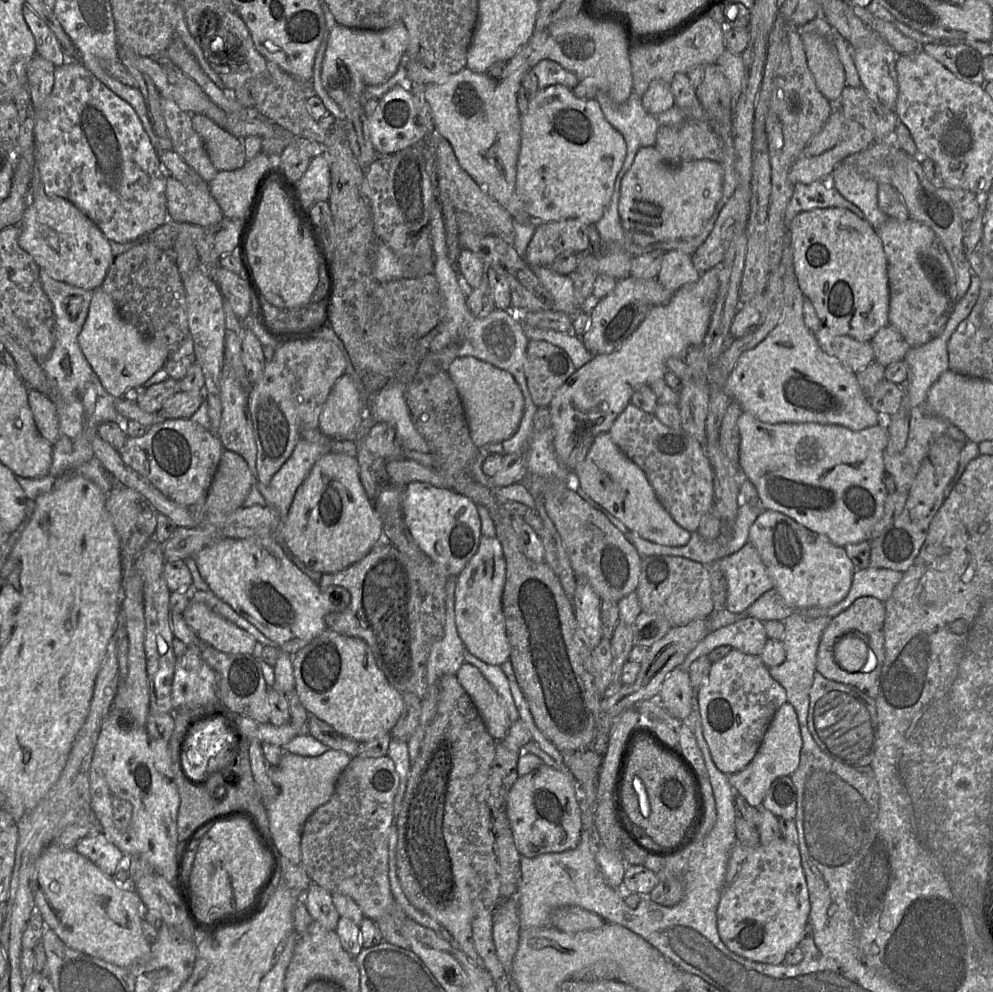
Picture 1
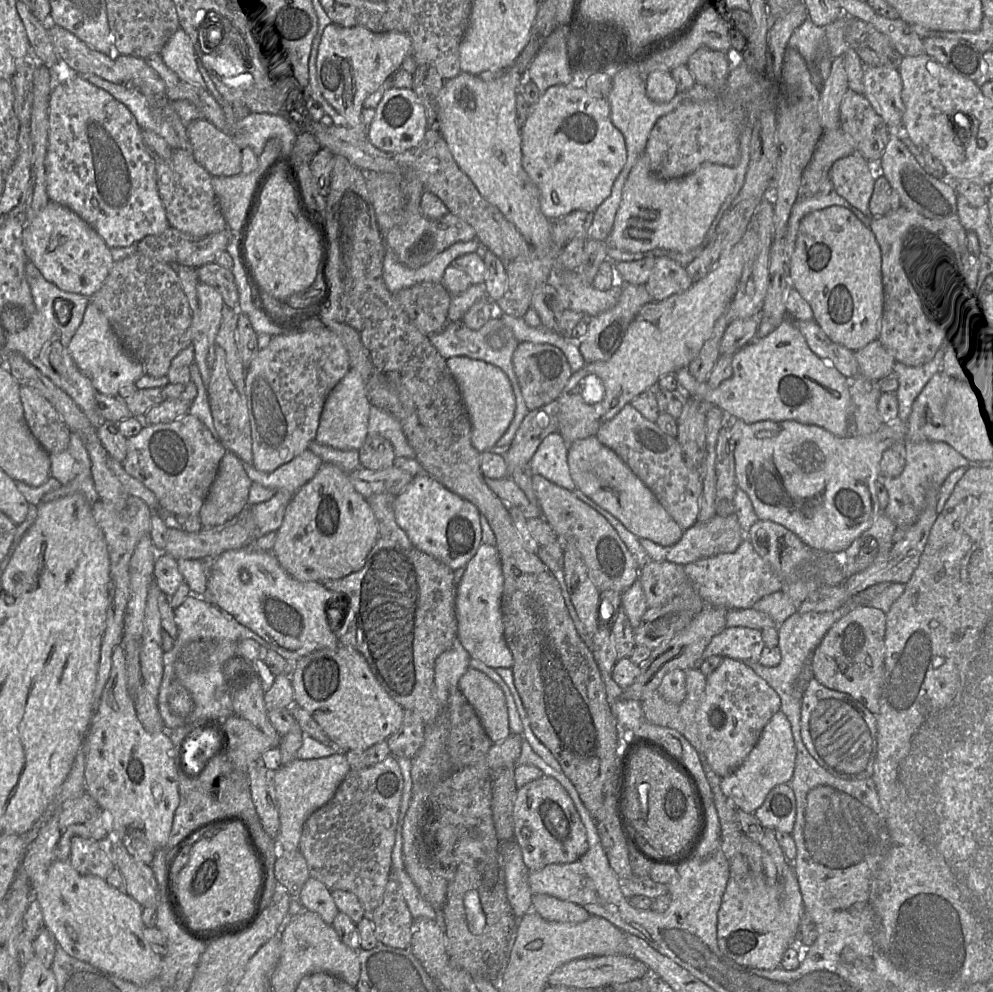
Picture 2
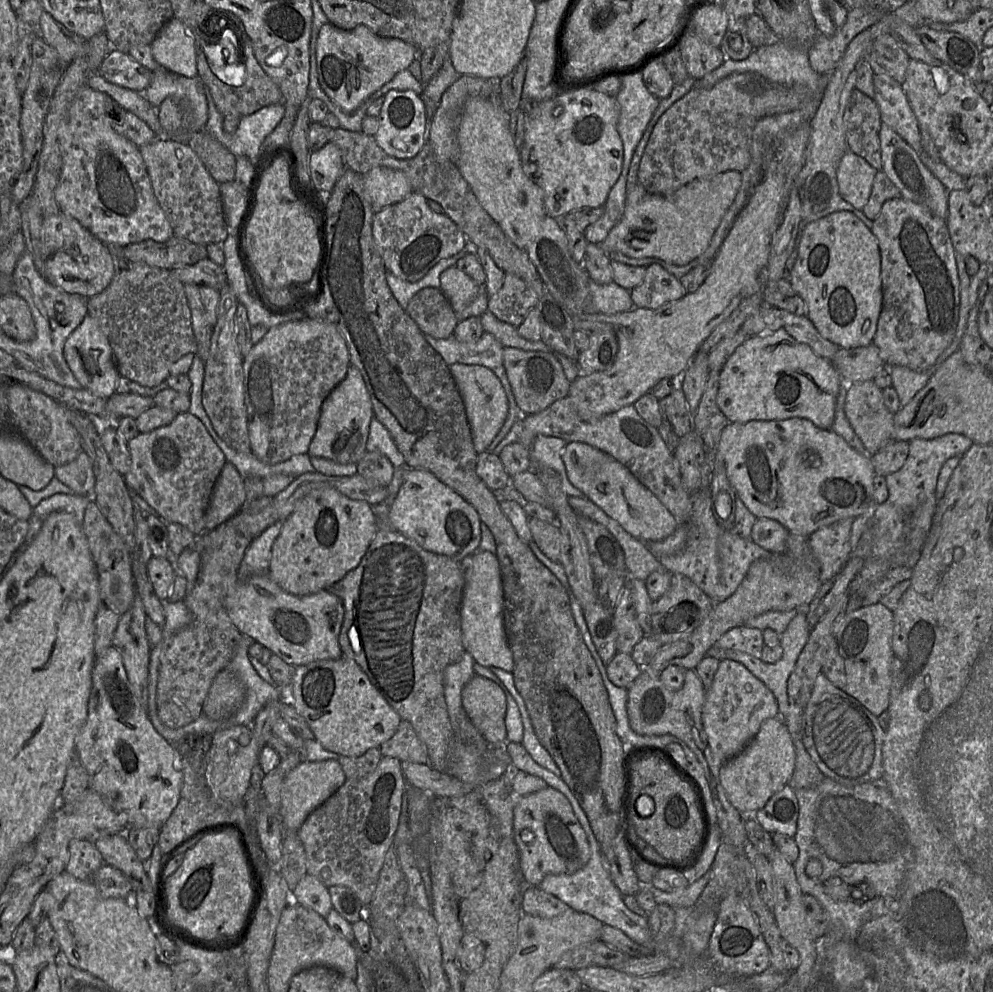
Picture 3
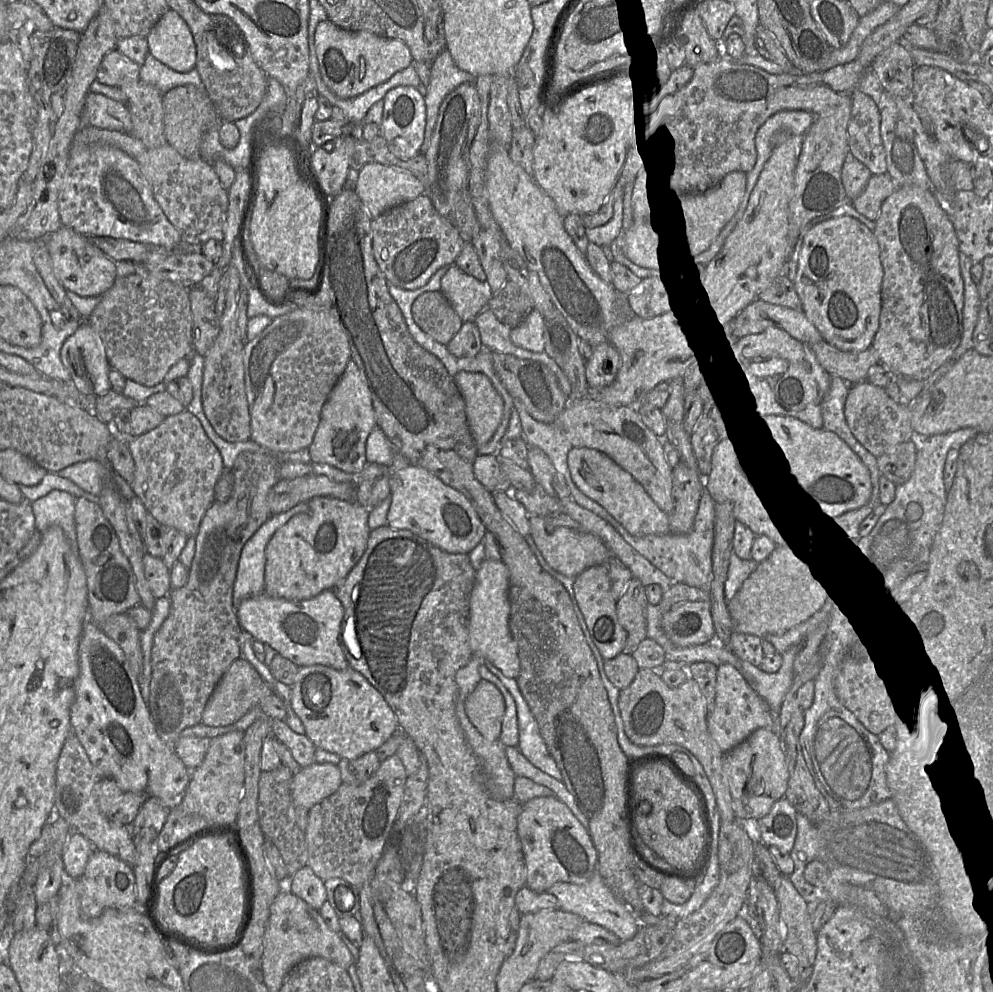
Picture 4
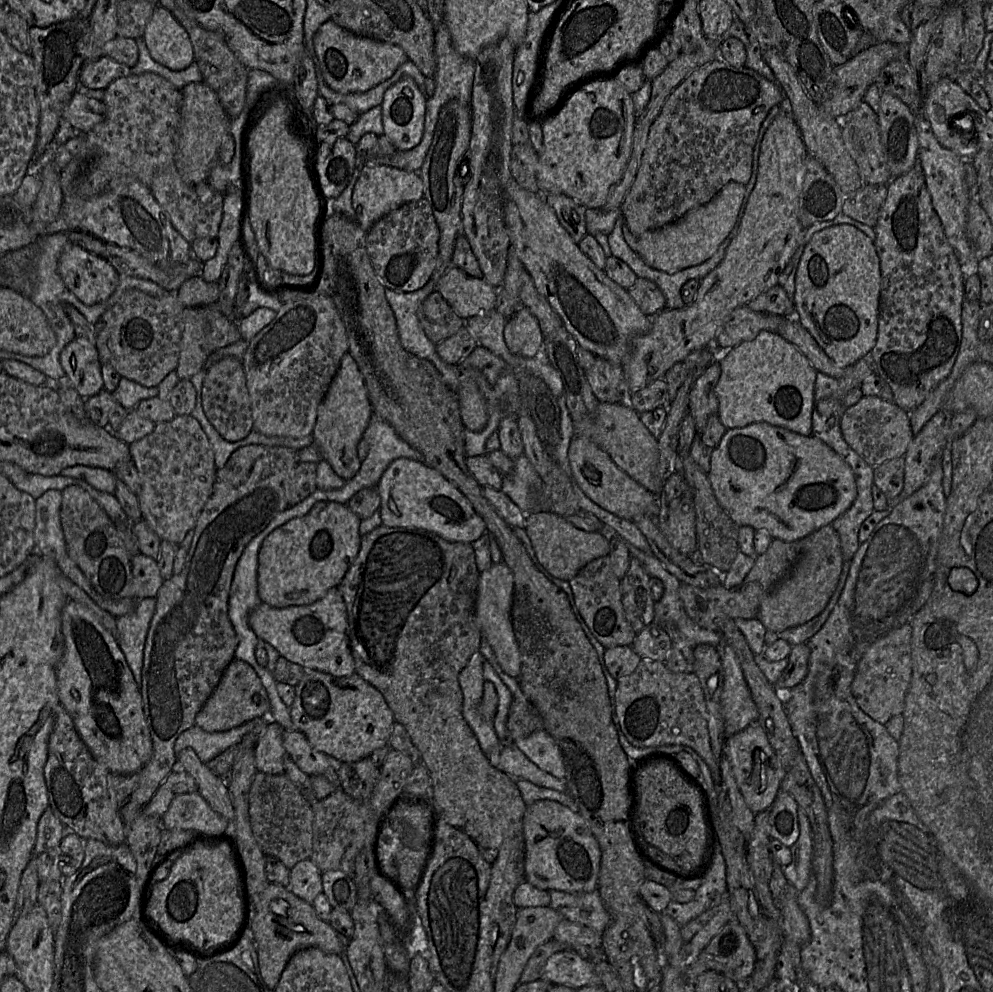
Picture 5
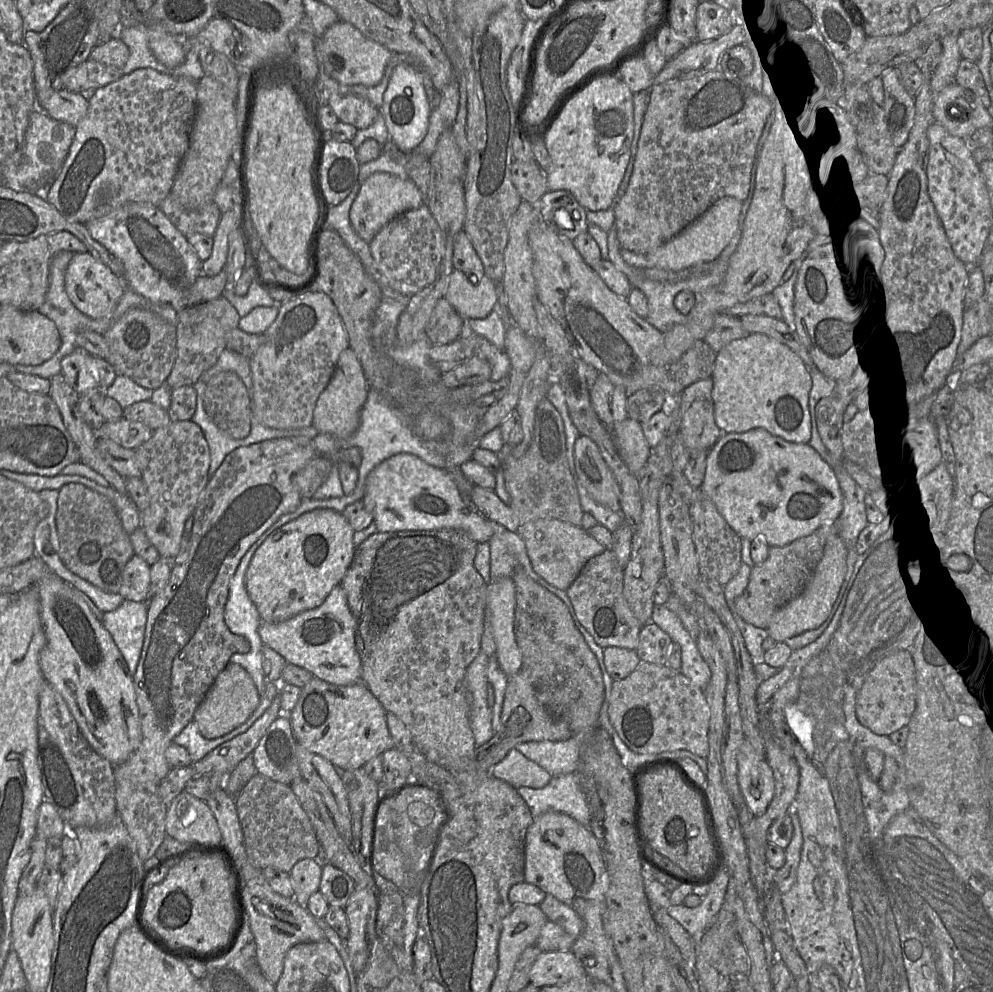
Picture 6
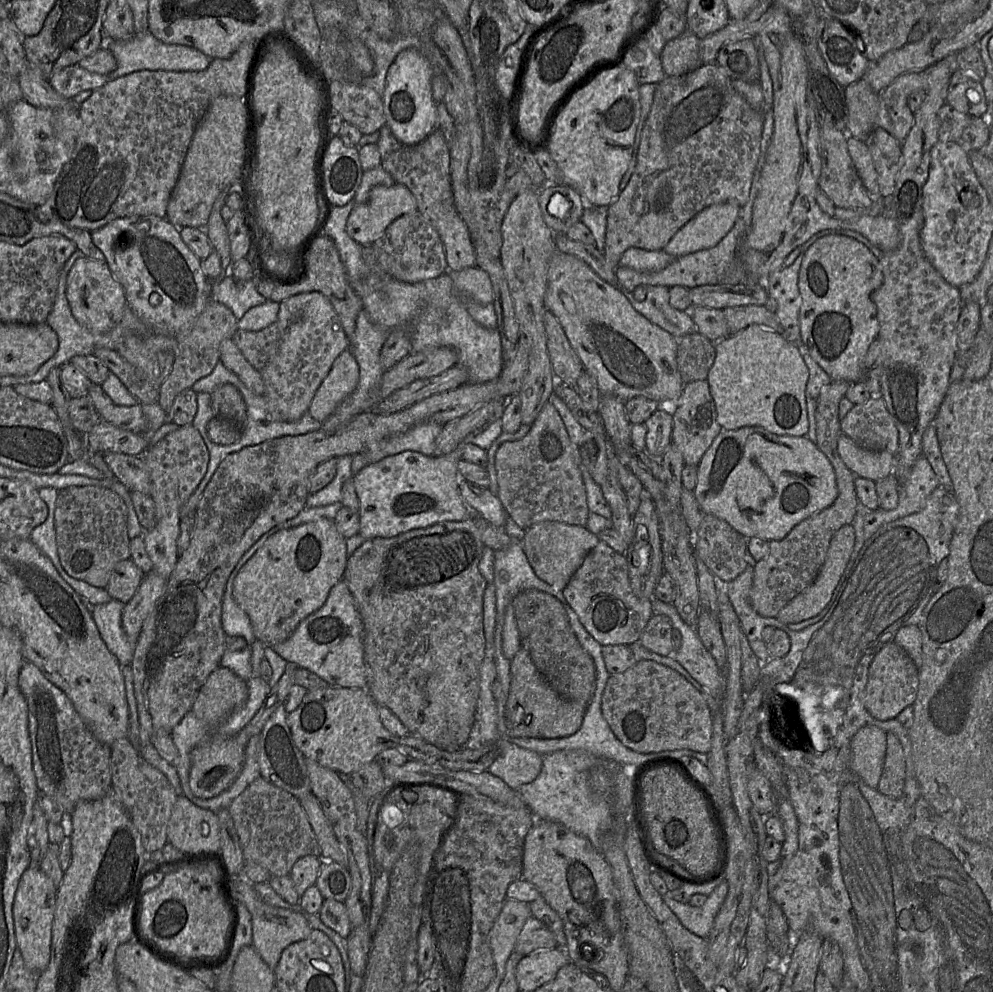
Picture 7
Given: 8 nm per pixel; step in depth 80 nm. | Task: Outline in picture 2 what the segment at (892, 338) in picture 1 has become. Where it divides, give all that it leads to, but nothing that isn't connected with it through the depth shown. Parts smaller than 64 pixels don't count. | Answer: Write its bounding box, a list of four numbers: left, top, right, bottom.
[855,339,895,380]

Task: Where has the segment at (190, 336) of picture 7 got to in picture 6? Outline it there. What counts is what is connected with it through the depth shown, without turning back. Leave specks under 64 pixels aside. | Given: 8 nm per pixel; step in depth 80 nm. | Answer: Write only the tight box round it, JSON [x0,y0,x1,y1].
[166,296,240,390]

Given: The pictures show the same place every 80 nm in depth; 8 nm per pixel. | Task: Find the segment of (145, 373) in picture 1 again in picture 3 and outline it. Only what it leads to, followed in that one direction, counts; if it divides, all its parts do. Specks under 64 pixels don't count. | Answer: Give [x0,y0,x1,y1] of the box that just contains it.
[63,314,121,399]

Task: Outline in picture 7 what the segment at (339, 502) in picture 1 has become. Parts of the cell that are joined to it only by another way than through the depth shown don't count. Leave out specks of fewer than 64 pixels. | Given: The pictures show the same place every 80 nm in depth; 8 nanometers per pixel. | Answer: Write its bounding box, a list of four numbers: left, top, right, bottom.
[233,519,347,646]

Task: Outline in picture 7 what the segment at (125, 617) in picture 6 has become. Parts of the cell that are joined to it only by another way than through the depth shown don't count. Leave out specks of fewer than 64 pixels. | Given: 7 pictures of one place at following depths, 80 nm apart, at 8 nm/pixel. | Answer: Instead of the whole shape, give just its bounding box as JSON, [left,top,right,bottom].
[91,599,137,666]

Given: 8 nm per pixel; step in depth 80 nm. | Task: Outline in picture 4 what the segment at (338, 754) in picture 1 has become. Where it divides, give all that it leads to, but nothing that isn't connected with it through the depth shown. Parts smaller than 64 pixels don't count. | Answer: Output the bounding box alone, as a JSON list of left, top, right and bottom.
[292,763,342,810]

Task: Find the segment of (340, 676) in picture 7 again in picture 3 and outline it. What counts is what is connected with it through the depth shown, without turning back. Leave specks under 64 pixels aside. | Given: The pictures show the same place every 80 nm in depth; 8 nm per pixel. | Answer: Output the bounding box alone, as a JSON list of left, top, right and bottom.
[223,573,344,667]

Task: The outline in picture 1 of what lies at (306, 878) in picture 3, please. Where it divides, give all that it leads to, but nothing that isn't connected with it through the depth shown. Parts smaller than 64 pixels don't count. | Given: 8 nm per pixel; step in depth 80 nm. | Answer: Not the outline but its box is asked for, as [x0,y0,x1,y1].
[302,881,340,930]

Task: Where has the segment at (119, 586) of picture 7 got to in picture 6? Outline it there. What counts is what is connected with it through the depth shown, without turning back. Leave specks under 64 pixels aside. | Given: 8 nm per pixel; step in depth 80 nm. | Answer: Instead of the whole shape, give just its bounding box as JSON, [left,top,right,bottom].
[118,556,151,601]

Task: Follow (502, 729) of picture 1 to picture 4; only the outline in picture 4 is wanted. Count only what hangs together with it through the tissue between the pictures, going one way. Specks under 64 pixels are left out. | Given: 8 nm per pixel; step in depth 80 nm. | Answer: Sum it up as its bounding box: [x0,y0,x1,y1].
[464,679,505,740]

